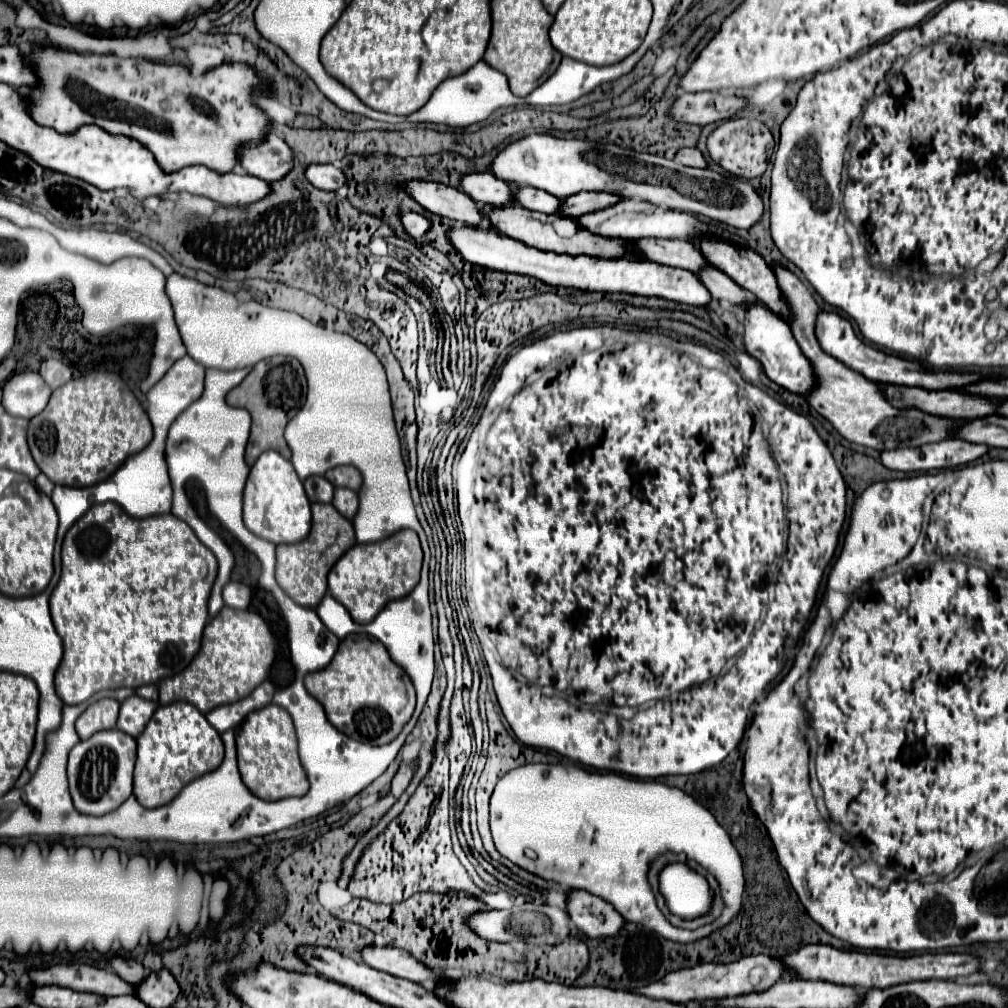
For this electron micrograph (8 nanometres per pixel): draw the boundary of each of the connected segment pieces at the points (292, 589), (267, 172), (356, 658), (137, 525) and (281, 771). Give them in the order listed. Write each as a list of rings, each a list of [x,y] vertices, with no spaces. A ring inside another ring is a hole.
[[[313,504],[313,528],[309,536],[297,544],[279,544],[277,546],[277,584],[283,592],[301,606],[317,608],[321,598],[327,594],[327,574],[331,566],[347,552],[347,548],[355,546],[355,532],[351,520],[341,516],[333,504]]]
[[[269,134],[261,144],[249,144],[247,148],[243,148],[241,166],[257,178],[275,182],[291,172],[293,152],[281,138]]]
[[[369,636],[343,640],[327,668],[305,676],[305,688],[321,702],[327,720],[339,732],[373,746],[395,740],[415,710],[415,688],[411,678],[399,664],[395,666],[385,646]]]
[[[95,504],[69,528],[61,558],[61,580],[51,594],[51,618],[65,648],[55,674],[55,688],[65,704],[81,704],[99,690],[155,684],[191,664],[209,620],[207,602],[217,576],[217,558],[183,520],[173,514],[139,520],[127,516],[119,504]]]
[[[269,704],[251,712],[237,728],[237,758],[239,772],[245,786],[263,800],[279,800],[291,796],[305,796],[309,792],[309,780],[297,754],[297,736],[293,720],[281,706]]]

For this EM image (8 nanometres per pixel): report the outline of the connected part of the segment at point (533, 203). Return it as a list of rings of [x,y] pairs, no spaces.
[[[533,186],[519,188],[515,194],[515,200],[527,210],[535,210],[535,212],[543,212],[543,214],[559,214],[561,204],[563,204],[563,198],[551,196],[549,192],[543,192]]]

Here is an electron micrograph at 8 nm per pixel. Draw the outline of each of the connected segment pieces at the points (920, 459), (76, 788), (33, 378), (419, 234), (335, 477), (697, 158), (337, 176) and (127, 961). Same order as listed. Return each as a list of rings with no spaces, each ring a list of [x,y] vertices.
[[[945,440],[939,444],[925,444],[921,448],[897,448],[881,454],[883,466],[901,472],[927,472],[969,464],[987,454],[987,446],[965,440]]]
[[[113,728],[93,734],[89,740],[81,740],[69,752],[69,790],[75,808],[81,814],[103,816],[117,810],[133,794],[133,764],[137,756],[135,738]]]
[[[39,372],[13,374],[3,386],[3,406],[11,416],[31,420],[47,406],[51,398],[51,388],[39,376]]]
[[[401,212],[401,222],[403,222],[407,234],[411,234],[417,240],[423,238],[431,230],[431,220],[421,214],[415,214],[415,212]]]
[[[337,466],[337,468],[331,468],[327,474],[325,474],[327,480],[331,480],[331,484],[335,484],[337,488],[343,486],[343,488],[351,488],[351,490],[359,490],[361,488],[361,472],[355,468],[355,466]]]
[[[696,147],[679,150],[677,156],[675,156],[675,160],[681,162],[681,164],[685,164],[685,166],[693,166],[693,168],[709,168],[707,158],[705,158],[703,152]]]
[[[311,164],[305,170],[305,176],[313,186],[327,190],[327,192],[337,192],[339,188],[347,186],[347,178],[343,170],[333,164]]]
[[[117,956],[117,958],[111,960],[111,966],[113,966],[113,970],[115,970],[123,980],[127,980],[127,982],[133,984],[133,986],[141,984],[141,980],[145,980],[145,976],[147,976],[143,964],[137,962],[137,960],[131,960],[131,958],[121,958],[121,956]]]

